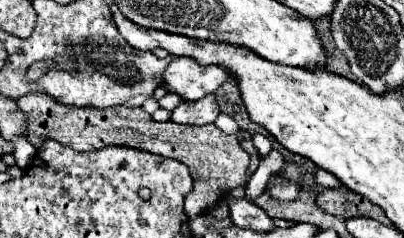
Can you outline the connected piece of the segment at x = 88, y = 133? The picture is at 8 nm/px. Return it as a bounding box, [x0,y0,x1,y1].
[20,92,250,218]

